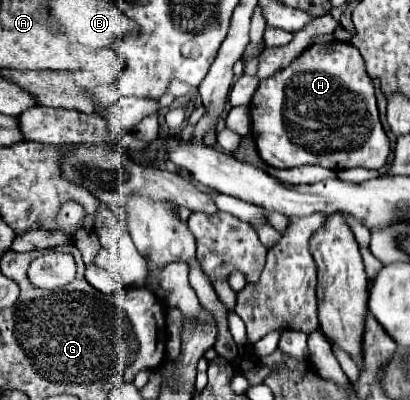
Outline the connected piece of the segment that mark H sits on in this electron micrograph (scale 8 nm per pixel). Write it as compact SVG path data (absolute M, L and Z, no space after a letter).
M342 41L312 45L304 49L302 55L296 57L286 69L260 81L250 101L250 119L250 135L256 143L258 155L270 167L290 169L300 165L320 165L334 171L350 167L380 169L390 155L390 141L378 119L374 85L364 71L364 59L356 47Z

